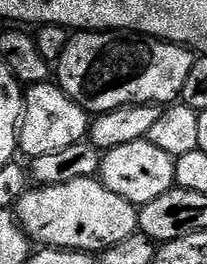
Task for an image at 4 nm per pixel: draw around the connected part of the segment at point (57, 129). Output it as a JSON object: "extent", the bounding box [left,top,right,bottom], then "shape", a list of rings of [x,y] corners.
{"extent":[18,81,90,160],"shape":[[[55,81],[39,82],[36,86],[27,87],[24,95],[24,112],[22,125],[18,130],[18,150],[21,155],[25,154],[28,160],[38,156],[46,156],[50,152],[58,152],[62,148],[70,148],[70,144],[78,144],[85,141],[90,134],[90,115],[88,111],[80,107],[74,100],[66,96]]]}

